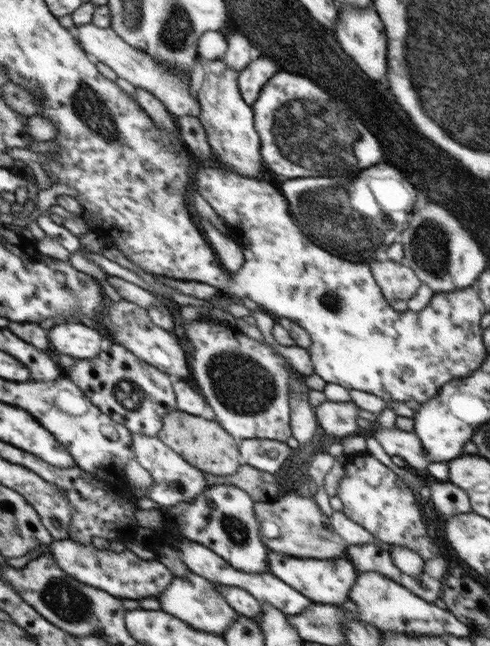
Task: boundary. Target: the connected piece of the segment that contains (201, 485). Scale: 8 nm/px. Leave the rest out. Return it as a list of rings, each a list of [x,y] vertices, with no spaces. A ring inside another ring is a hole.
[[[131,433],[131,435],[135,459],[150,473],[153,480],[152,486],[146,490],[146,496],[156,502],[160,506],[160,510],[164,512],[165,508],[168,509],[179,502],[193,501],[198,494],[202,494],[206,490],[202,472],[198,468],[190,466],[188,462],[184,462],[184,458],[180,458],[177,452],[172,452],[170,447],[158,436],[138,433]]]

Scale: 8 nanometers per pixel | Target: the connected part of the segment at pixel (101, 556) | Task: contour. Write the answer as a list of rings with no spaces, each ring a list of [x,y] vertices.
[[[70,538],[54,539],[49,545],[48,555],[66,574],[87,583],[88,586],[108,591],[108,594],[119,599],[130,598],[138,601],[148,597],[158,598],[174,578],[172,572],[156,559],[143,560],[128,552],[116,554],[110,549],[97,550],[92,544],[80,544]]]

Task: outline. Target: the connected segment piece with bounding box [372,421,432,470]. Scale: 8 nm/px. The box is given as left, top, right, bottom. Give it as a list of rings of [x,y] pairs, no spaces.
[[[376,423],[372,436],[380,442],[386,454],[400,456],[407,464],[418,470],[426,470],[431,460],[425,453],[418,435],[414,432],[404,432],[398,427],[386,428]]]

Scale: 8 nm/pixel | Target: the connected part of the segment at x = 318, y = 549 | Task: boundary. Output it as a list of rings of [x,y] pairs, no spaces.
[[[290,492],[280,502],[256,502],[254,504],[255,516],[261,526],[261,538],[264,546],[272,552],[282,552],[288,556],[298,556],[304,559],[326,560],[345,556],[347,553],[346,541],[339,536],[330,524],[330,517],[324,515],[314,496],[302,496],[298,492]]]

